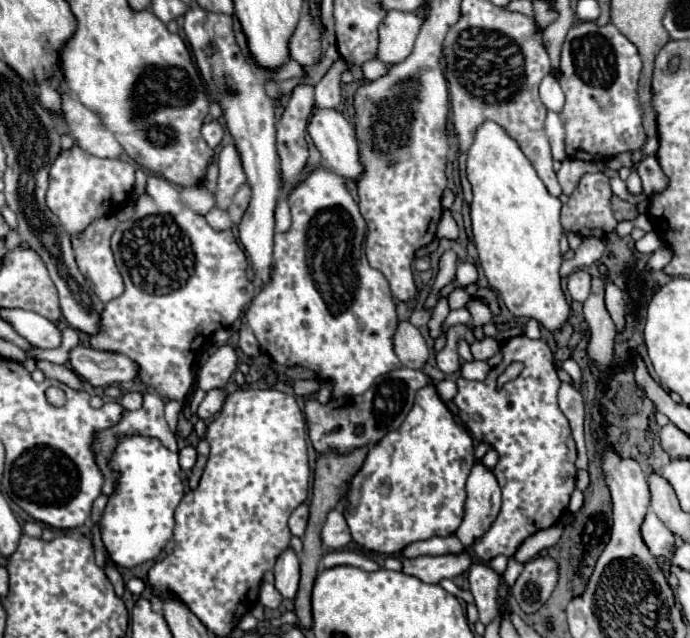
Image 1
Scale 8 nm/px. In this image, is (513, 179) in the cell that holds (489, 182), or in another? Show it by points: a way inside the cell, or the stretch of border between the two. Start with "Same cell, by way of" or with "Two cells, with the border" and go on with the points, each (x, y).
Same cell, by way of (501, 178)

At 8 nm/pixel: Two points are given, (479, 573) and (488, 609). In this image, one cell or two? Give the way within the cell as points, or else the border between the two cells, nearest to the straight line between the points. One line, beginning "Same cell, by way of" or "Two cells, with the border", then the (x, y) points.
Same cell, by way of (489, 578)

